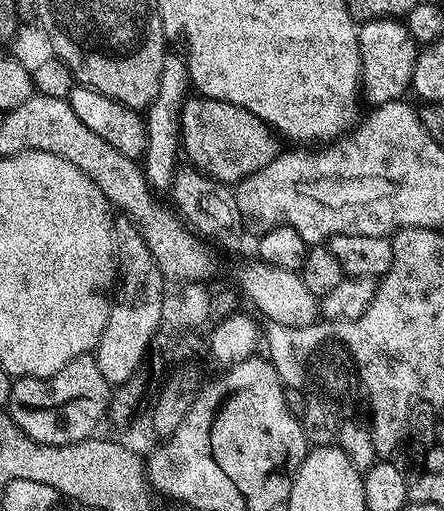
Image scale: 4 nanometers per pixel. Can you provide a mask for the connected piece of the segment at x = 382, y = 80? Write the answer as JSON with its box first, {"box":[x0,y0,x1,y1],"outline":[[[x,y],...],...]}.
{"box":[359,18,417,106],"outline":[[[399,18],[366,21],[359,30],[359,53],[361,54],[362,91],[368,105],[378,106],[385,102],[402,100],[408,95],[417,45],[409,34],[406,23]]]}

